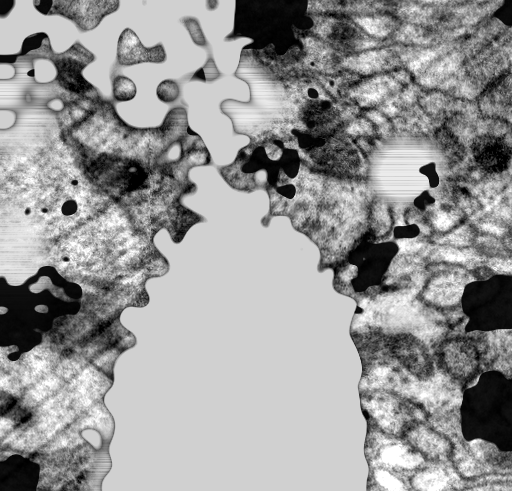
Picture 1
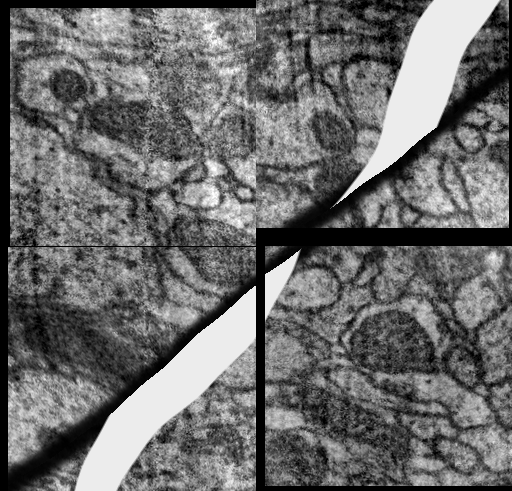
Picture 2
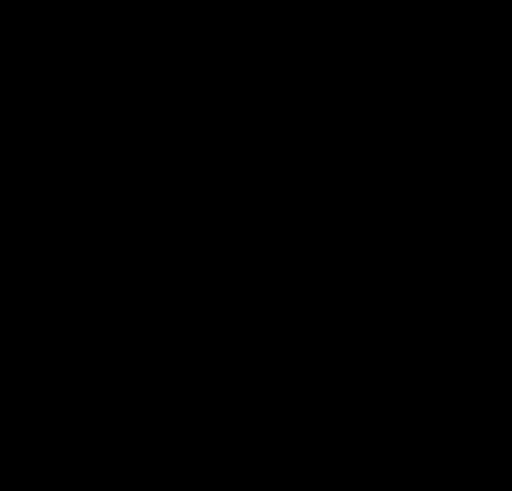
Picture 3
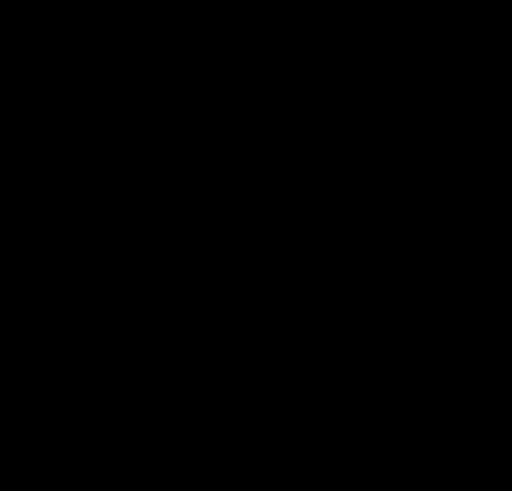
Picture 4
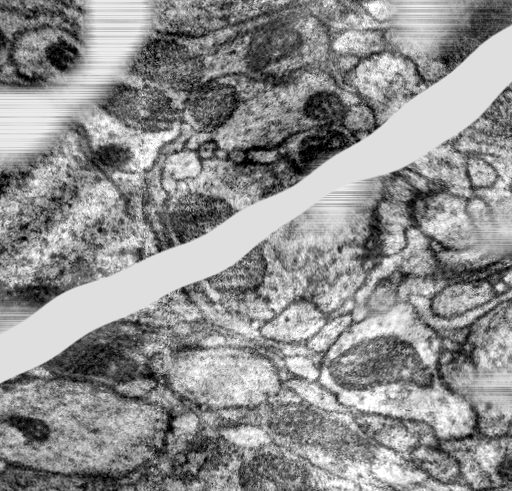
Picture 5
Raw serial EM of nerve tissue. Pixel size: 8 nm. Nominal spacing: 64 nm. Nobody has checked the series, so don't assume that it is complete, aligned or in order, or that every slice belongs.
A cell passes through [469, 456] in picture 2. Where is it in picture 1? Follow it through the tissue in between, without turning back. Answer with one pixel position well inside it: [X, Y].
[422, 437]

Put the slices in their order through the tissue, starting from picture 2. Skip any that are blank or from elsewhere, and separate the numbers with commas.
2, 5, 1

